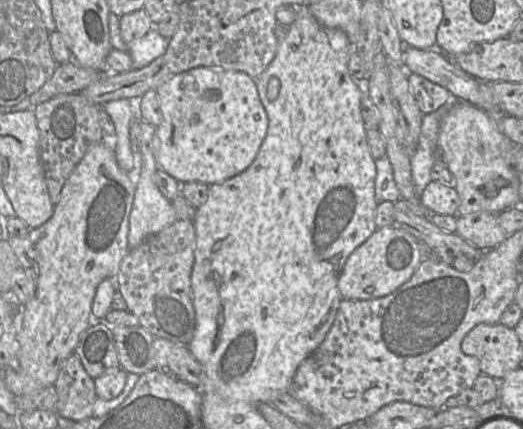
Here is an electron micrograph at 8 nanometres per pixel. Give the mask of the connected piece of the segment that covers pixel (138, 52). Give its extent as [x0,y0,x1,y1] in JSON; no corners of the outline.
[127,25,169,69]

